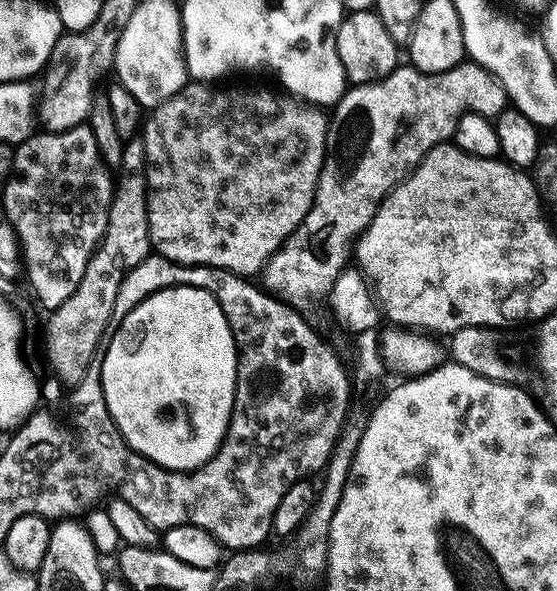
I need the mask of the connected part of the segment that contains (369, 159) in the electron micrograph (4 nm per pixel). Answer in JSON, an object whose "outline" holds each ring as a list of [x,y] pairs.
{"outline":[[[463,61],[444,73],[431,75],[413,65],[399,65],[388,77],[351,86],[328,119],[326,159],[312,209],[278,252],[266,260],[261,286],[299,313],[307,313],[317,303],[325,304],[340,273],[347,270],[346,258],[351,258],[356,240],[390,190],[437,143],[453,140],[456,125],[467,111],[497,117],[507,106],[505,89],[473,61]]]}

